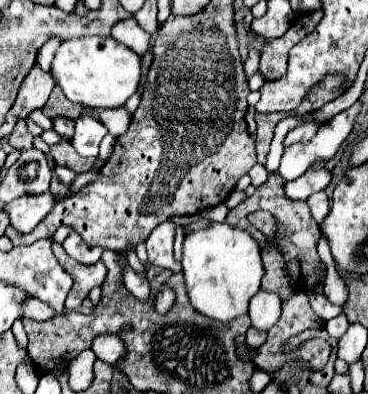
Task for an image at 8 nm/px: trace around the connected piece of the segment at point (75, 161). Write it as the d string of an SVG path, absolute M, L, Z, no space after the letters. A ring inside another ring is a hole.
M61 139L59 145L53 145L51 155L57 165L73 169L75 173L85 173L95 163L95 159L83 159L81 155L77 155L77 151L71 147L71 142L68 139Z

